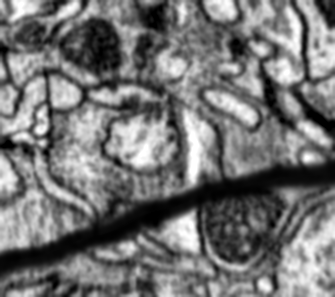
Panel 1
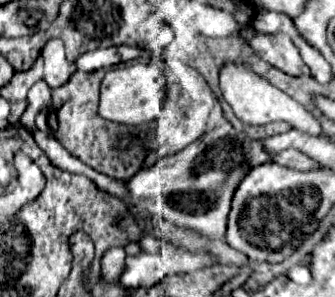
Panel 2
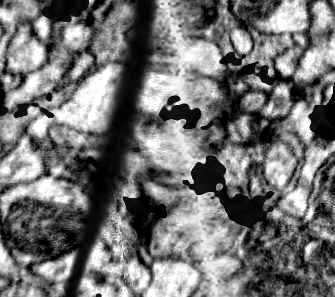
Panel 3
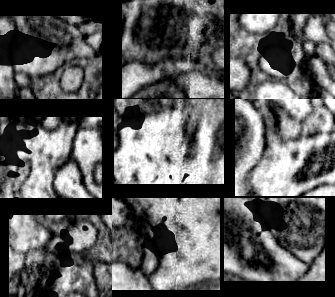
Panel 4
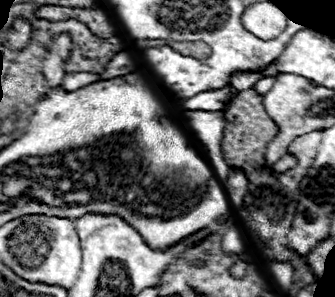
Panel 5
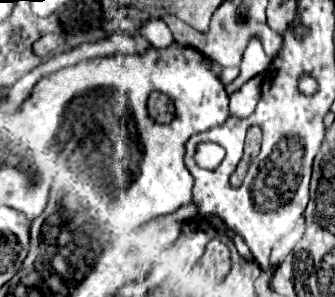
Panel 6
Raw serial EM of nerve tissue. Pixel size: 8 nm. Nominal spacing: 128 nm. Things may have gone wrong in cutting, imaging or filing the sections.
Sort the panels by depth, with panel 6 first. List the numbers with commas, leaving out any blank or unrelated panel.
6, 5, 4, 3, 2, 1

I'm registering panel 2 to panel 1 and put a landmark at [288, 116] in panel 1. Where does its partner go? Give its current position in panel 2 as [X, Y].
[279, 63]

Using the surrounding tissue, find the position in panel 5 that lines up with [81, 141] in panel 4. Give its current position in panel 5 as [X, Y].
[200, 105]

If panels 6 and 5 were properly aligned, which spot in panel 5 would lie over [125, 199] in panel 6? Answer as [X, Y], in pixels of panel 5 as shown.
[136, 112]

